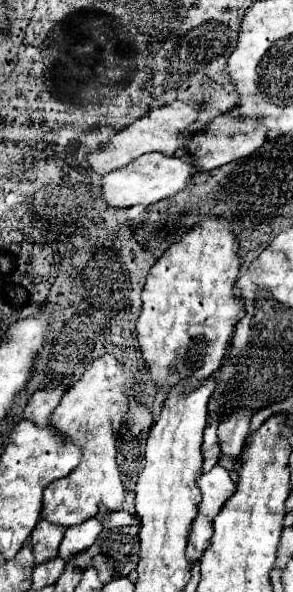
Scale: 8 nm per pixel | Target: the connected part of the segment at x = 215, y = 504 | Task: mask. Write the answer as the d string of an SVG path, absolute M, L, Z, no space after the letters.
M214 465L210 471L202 473L196 481L202 491L202 501L200 501L198 509L206 517L214 519L218 515L220 507L224 505L224 501L236 491L234 481L232 481L230 473L220 465Z

